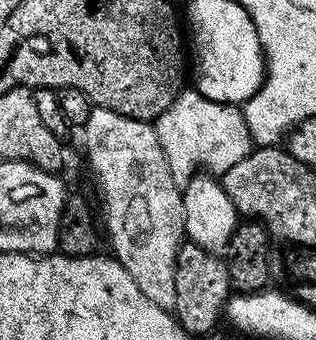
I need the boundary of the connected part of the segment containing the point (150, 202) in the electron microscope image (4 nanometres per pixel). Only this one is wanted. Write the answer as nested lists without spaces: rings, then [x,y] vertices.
[[[94,107],[91,117],[85,123],[83,134],[85,149],[89,153],[89,167],[93,170],[93,179],[101,194],[101,207],[105,210],[103,225],[109,229],[107,243],[109,239],[113,246],[112,258],[121,263],[123,269],[127,269],[131,281],[139,285],[147,301],[155,301],[155,305],[159,305],[164,311],[172,312],[175,305],[175,261],[186,238],[185,210],[182,188],[175,177],[171,177],[167,157],[159,145],[156,126],[143,119],[123,117],[102,107]]]

